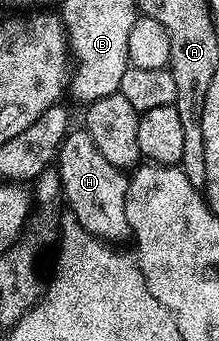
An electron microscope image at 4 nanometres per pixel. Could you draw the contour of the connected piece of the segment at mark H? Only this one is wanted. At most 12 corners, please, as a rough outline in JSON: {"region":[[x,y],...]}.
{"region":[[83,128],[57,150],[64,205],[97,238],[121,244],[126,171]]}

